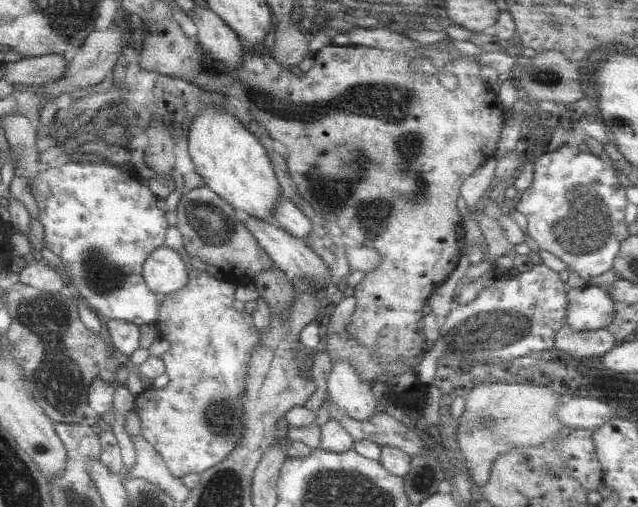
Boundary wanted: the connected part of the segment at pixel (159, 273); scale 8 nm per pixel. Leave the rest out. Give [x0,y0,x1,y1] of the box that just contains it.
[145,246,191,298]

